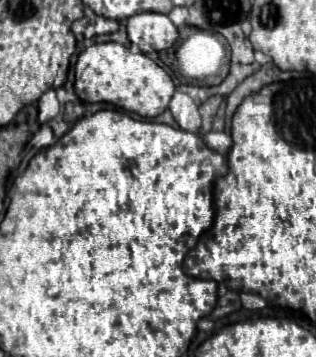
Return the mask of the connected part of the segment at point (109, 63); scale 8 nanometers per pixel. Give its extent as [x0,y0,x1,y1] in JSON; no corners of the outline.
[74,42,174,118]

